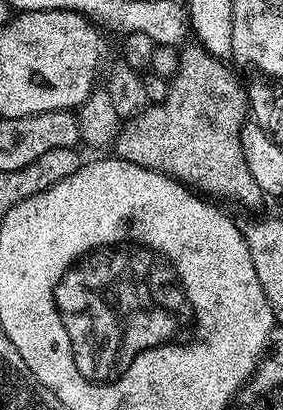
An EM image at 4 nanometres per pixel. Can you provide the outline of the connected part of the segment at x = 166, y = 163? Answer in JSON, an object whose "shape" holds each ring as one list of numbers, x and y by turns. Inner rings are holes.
{"shape":[[193,44,187,50,183,49,179,68,169,79,167,95,163,102,147,105,135,118,125,119,112,148,117,157,132,164,149,170,159,170,169,178,177,178,195,191,215,199,227,198,238,206,247,206,248,209,254,210,264,201,264,195,252,172,248,172,248,160,244,160,244,148,240,144,242,128,248,122,247,87,228,67,230,66,225,61,214,58,198,44]]}

